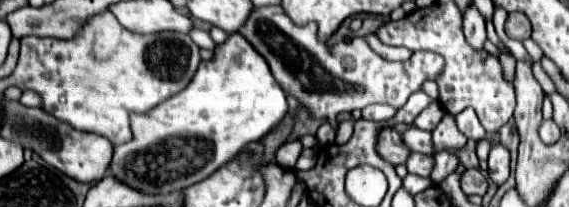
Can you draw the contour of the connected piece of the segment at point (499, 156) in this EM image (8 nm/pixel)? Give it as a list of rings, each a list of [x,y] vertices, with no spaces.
[[[493,146],[489,154],[489,180],[501,186],[509,178],[509,152],[503,146]]]

